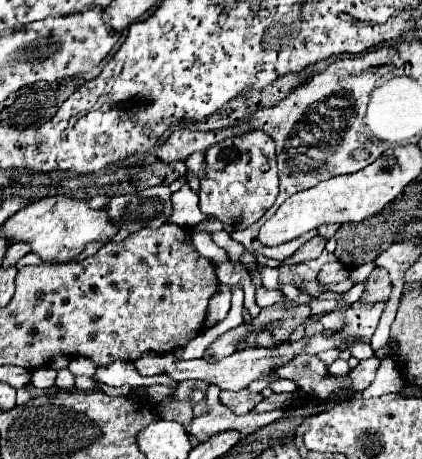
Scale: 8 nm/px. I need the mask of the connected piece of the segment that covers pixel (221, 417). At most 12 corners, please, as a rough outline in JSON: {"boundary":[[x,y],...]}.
{"boundary":[[220,389],[206,391],[208,413],[195,417],[189,433],[199,443],[221,431],[251,431],[283,411],[235,415],[219,403]]}

